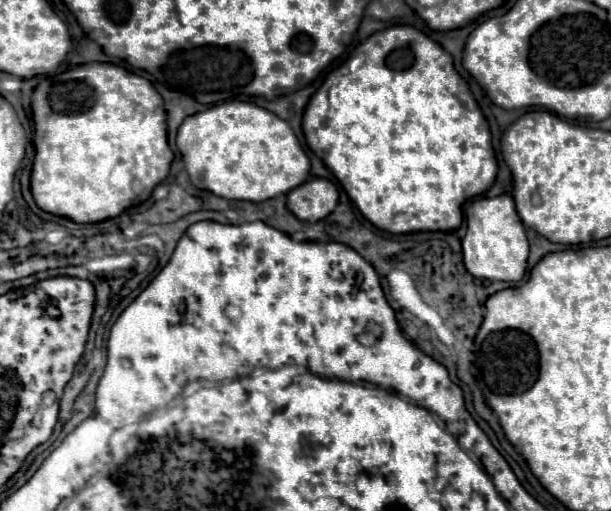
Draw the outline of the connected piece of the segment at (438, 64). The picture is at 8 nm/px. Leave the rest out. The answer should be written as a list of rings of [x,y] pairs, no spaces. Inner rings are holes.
[[[391,26],[381,32],[371,34],[341,68],[333,70],[327,76],[327,80],[323,82],[323,86],[315,92],[315,96],[307,104],[307,110],[303,116],[303,132],[305,132],[307,146],[327,164],[327,168],[331,168],[331,172],[337,176],[337,180],[341,182],[341,186],[345,188],[349,198],[361,210],[361,214],[377,228],[395,232],[395,234],[415,232],[415,230],[441,230],[441,232],[457,230],[463,222],[463,210],[461,210],[463,204],[473,196],[485,194],[497,176],[497,160],[495,160],[495,152],[491,146],[489,124],[483,118],[483,114],[477,110],[477,104],[475,104],[473,96],[469,94],[467,84],[455,72],[451,54],[445,52],[439,44],[431,42],[423,32],[419,32],[413,26]]]

